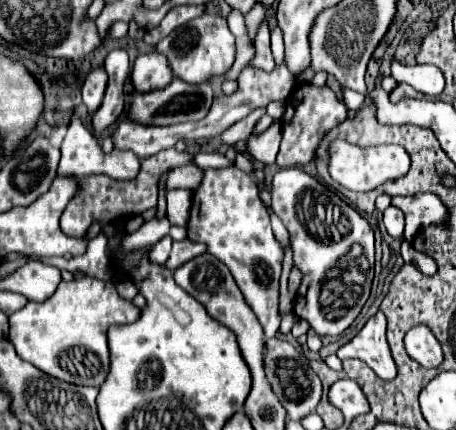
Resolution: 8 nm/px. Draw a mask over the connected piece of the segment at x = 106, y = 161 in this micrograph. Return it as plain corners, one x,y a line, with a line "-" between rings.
79,110
73,112
71,122
67,126
65,140
61,144
59,174
63,174
63,176
81,176
81,178
83,176
91,176
91,174
105,174
105,176
115,178
115,180
131,180
131,178
137,176
137,172
139,172
139,158
133,152
125,152
125,150
117,150
115,148
111,154
103,154
99,142
83,126

